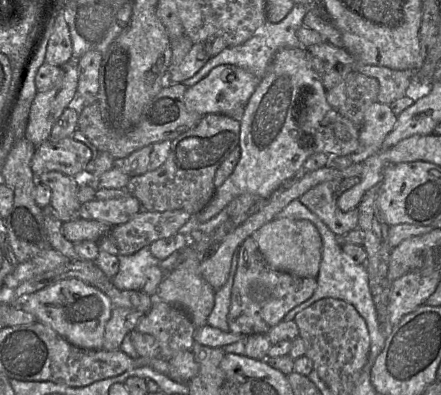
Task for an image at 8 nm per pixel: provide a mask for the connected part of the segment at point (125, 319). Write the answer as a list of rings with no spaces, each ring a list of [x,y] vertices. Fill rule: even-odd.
[[[114,306],[105,326],[103,349],[119,350],[124,338],[137,327],[143,315],[137,310]]]

